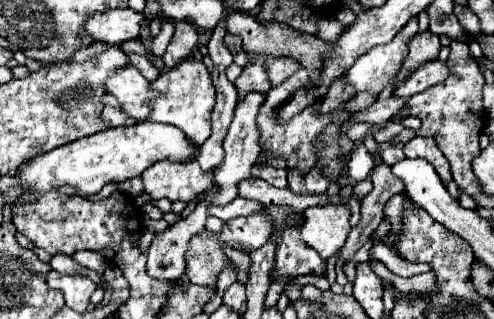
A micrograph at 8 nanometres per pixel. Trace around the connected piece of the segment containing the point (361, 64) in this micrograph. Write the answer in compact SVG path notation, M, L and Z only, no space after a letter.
M414 16L414 18L394 36L394 40L392 40L390 44L372 48L370 52L362 54L362 56L352 64L352 68L346 72L346 76L348 76L348 82L356 86L356 96L354 96L352 104L348 104L348 108L346 108L348 112L356 112L356 110L368 108L368 106L374 102L376 94L390 82L390 78L398 74L398 70L402 68L402 62L404 62L404 58L406 58L406 54L408 54L408 42L410 42L412 36L416 36L416 32L418 32L418 18Z

